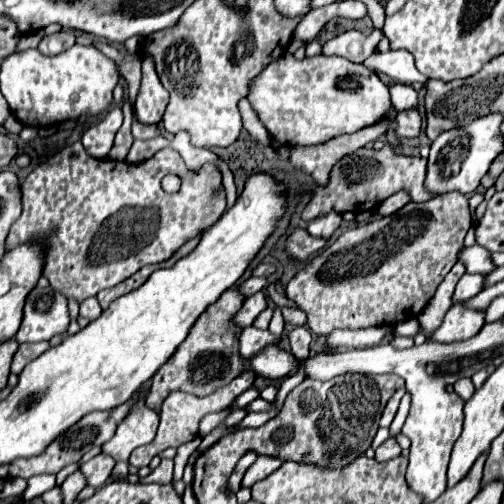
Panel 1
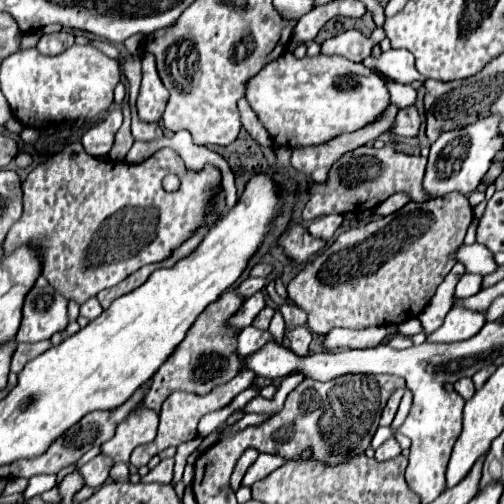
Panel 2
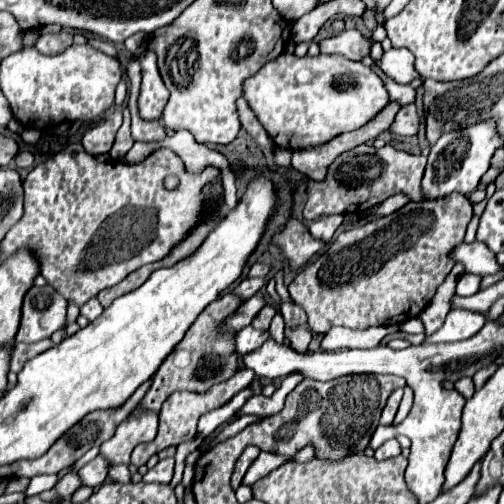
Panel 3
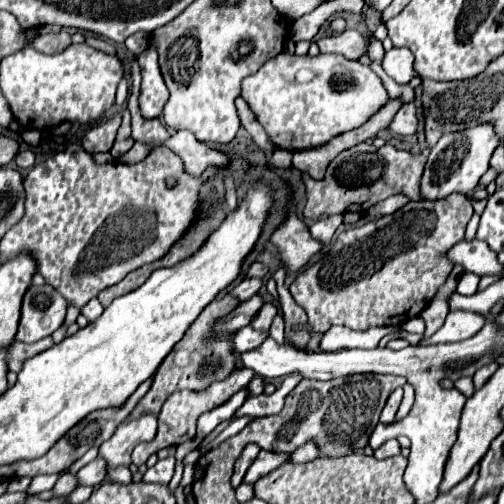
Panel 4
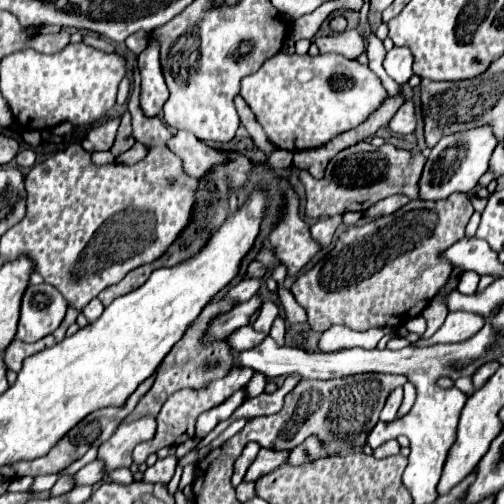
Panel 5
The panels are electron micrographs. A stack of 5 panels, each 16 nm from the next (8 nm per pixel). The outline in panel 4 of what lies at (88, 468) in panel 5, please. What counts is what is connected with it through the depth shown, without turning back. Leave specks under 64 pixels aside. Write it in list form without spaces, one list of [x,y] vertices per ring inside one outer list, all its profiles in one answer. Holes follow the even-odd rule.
[[[98,456],[96,460],[92,460],[90,464],[86,464],[82,470],[78,470],[78,480],[84,486],[96,486],[104,482],[108,474],[108,466],[104,464],[104,460]]]

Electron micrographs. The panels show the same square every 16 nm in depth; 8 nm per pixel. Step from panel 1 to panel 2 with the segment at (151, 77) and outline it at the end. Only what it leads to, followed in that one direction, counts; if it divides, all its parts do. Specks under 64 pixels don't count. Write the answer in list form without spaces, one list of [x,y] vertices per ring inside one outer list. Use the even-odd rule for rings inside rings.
[[[152,54],[142,56],[142,86],[136,100],[138,118],[142,122],[158,122],[168,104],[168,90],[164,88]]]

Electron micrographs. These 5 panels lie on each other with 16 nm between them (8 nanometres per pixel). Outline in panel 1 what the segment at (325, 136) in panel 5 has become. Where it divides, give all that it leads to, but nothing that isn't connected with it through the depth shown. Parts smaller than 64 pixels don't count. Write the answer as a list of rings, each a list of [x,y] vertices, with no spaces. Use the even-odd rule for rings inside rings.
[[[284,54],[256,78],[248,100],[252,100],[256,114],[272,138],[284,146],[310,146],[340,134],[352,134],[378,124],[392,108],[388,86],[372,70],[346,58],[324,54],[302,60]]]

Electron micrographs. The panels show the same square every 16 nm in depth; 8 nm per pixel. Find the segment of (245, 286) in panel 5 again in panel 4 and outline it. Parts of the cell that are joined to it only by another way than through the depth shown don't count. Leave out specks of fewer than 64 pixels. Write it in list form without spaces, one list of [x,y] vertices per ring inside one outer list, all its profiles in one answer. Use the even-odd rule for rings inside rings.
[[[246,278],[246,280],[242,280],[236,288],[232,288],[230,294],[244,302],[244,300],[248,300],[250,296],[254,296],[254,294],[262,288],[262,284],[264,284],[262,278]]]

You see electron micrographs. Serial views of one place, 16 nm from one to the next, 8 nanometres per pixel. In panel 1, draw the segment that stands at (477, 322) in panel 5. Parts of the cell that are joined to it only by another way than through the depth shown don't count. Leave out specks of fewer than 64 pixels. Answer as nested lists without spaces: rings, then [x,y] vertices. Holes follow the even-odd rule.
[[[462,304],[452,306],[430,340],[458,342],[462,338],[472,338],[476,332],[480,332],[482,326],[484,326],[484,312],[466,308]]]

